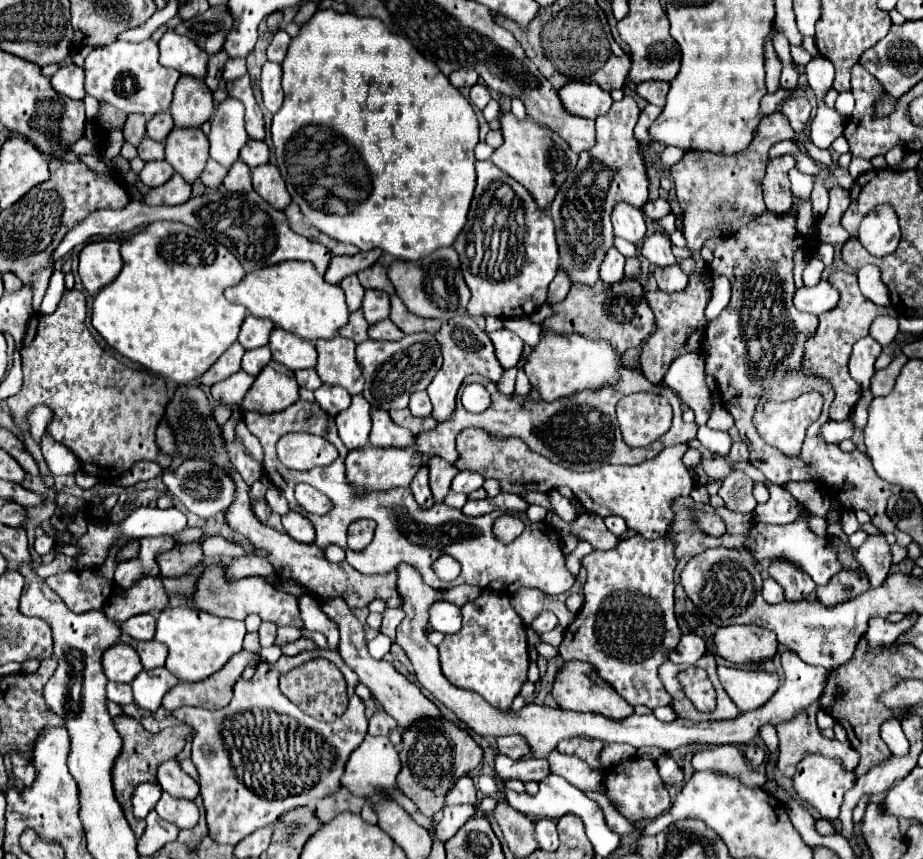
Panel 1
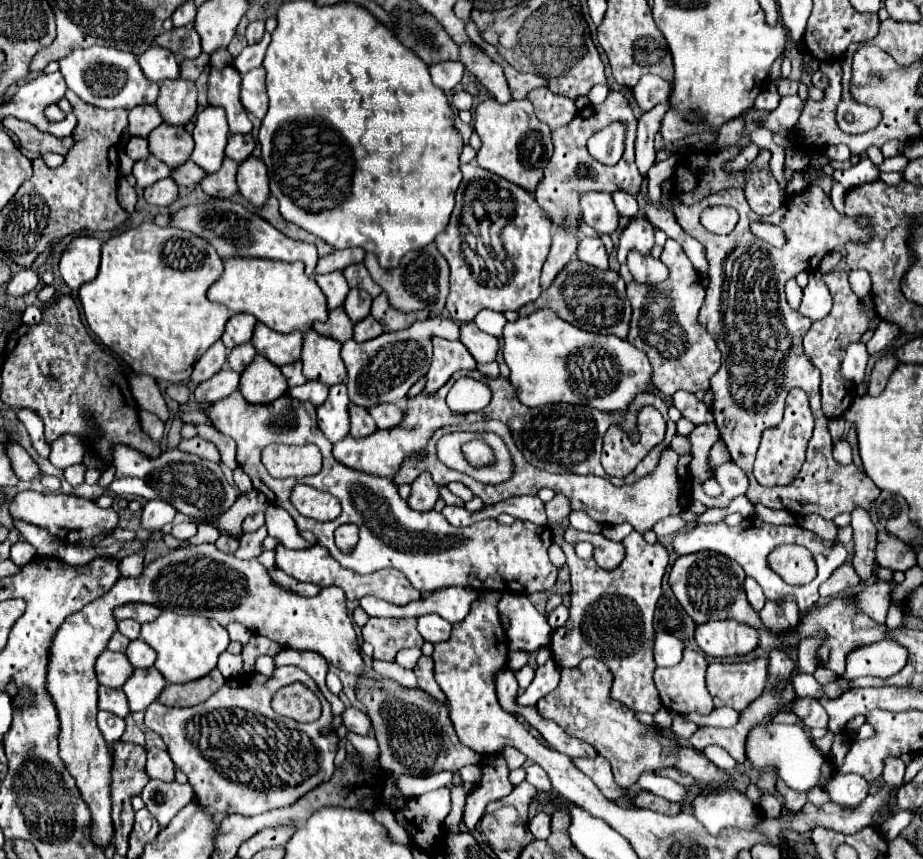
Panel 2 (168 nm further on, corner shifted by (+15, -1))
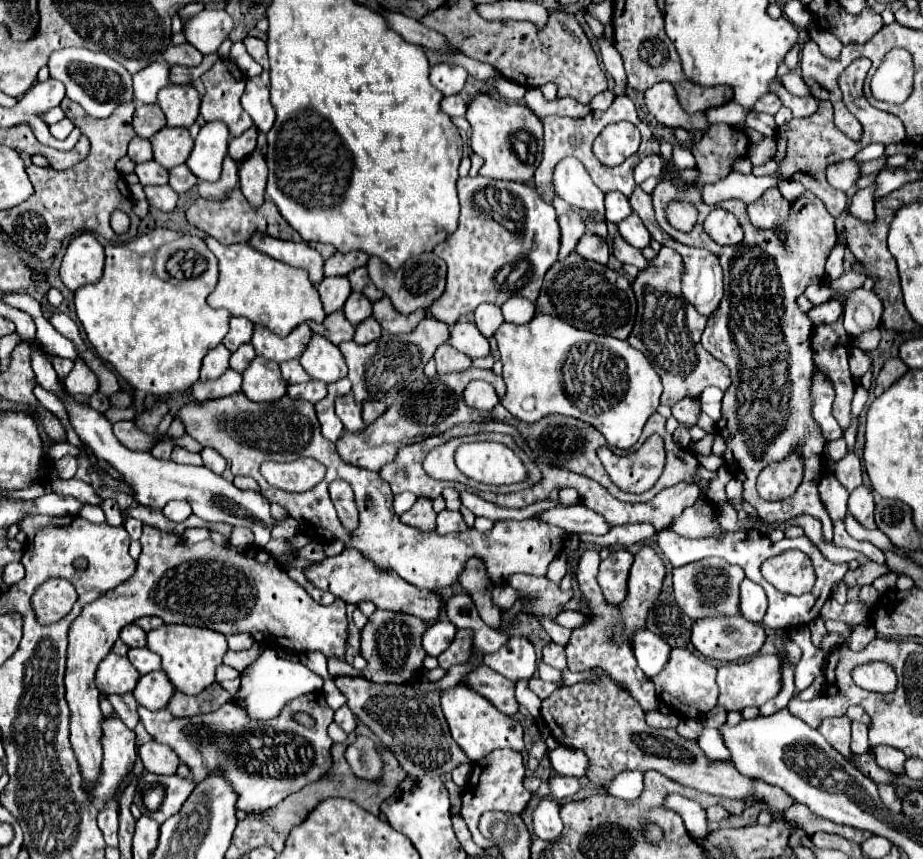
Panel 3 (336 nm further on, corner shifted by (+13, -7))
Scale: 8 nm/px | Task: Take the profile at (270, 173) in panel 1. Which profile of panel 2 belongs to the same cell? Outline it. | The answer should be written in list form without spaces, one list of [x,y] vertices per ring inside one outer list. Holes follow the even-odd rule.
[[[247,157],[239,163],[237,171],[237,185],[241,195],[253,205],[261,207],[269,199],[269,185],[267,185],[267,167],[257,157]]]

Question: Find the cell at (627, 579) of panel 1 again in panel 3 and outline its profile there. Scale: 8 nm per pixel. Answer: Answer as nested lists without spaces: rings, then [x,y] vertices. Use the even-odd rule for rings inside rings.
[[[643,547],[635,555],[635,563],[631,567],[629,595],[619,607],[611,607],[603,599],[603,593],[597,585],[597,567],[599,567],[599,551],[589,549],[587,553],[583,553],[583,557],[579,561],[579,569],[577,569],[577,583],[579,583],[579,589],[581,589],[585,601],[593,609],[593,615],[591,615],[591,623],[587,623],[587,627],[579,627],[579,631],[573,631],[571,641],[565,647],[569,671],[577,673],[577,671],[585,671],[585,669],[603,669],[613,681],[625,683],[627,691],[639,702],[643,711],[653,711],[653,709],[657,709],[658,699],[655,686],[651,679],[643,675],[643,671],[639,671],[635,657],[631,655],[631,647],[627,647],[627,631],[631,631],[631,627],[645,627],[647,613],[661,593],[665,565],[651,547]]]

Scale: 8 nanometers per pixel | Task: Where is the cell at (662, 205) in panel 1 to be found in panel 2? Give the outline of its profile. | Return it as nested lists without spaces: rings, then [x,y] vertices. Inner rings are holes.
[[[619,191],[619,193],[613,193],[613,201],[615,201],[615,205],[617,205],[617,209],[619,209],[619,213],[623,215],[623,217],[635,217],[637,213],[639,213],[639,203],[637,203],[637,199],[633,197],[633,195],[629,195],[629,193],[625,193],[625,191]]]

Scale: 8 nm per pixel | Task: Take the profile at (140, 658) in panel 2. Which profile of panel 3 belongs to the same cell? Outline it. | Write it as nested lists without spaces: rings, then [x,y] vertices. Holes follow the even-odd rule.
[[[143,647],[143,649],[129,649],[127,657],[129,657],[129,661],[135,665],[135,669],[141,675],[147,675],[151,671],[159,671],[161,669],[161,657],[157,653],[153,653],[153,651],[149,651],[147,647]]]

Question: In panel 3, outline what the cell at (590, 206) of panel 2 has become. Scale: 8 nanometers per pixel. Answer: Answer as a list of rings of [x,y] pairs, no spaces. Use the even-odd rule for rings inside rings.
[[[565,157],[563,161],[559,161],[553,171],[553,187],[555,193],[569,205],[581,207],[589,213],[605,215],[605,193],[591,181],[581,161],[573,157]]]

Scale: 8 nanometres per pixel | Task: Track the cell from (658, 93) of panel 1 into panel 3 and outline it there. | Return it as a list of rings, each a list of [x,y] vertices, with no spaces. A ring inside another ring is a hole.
[[[657,83],[645,91],[645,105],[655,119],[667,127],[683,127],[687,131],[703,131],[709,127],[705,113],[689,115],[681,109],[675,89],[669,83]]]

